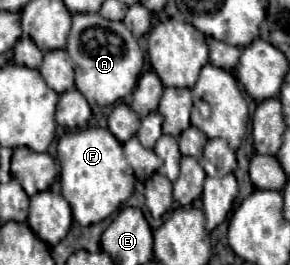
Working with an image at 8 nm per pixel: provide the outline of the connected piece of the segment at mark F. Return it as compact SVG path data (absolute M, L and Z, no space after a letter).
M105 128L65 132L57 144L57 160L61 164L61 194L81 226L91 226L109 218L133 192L135 176L125 164L121 142Z

